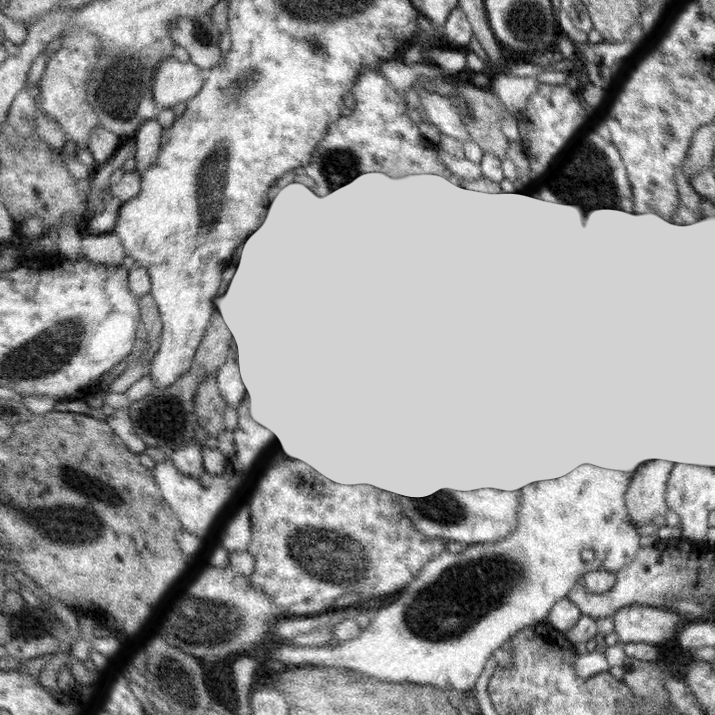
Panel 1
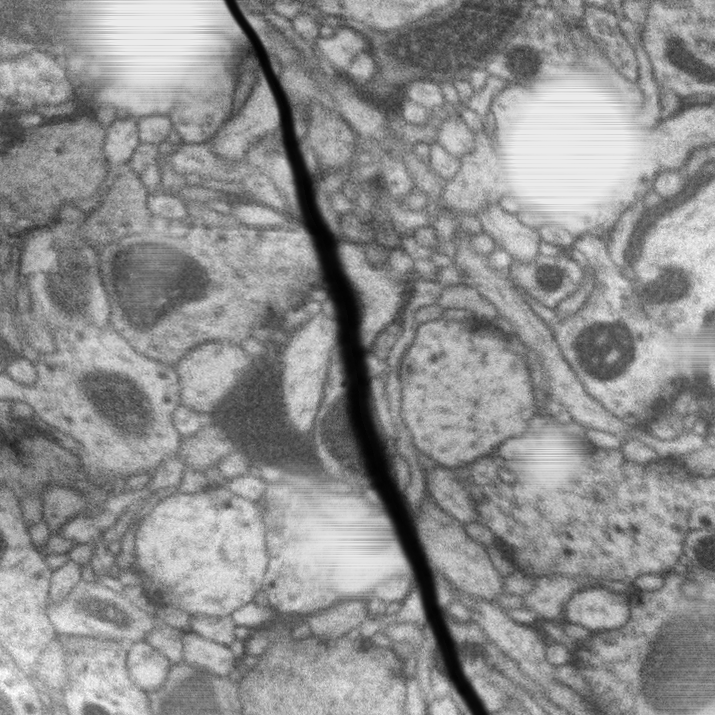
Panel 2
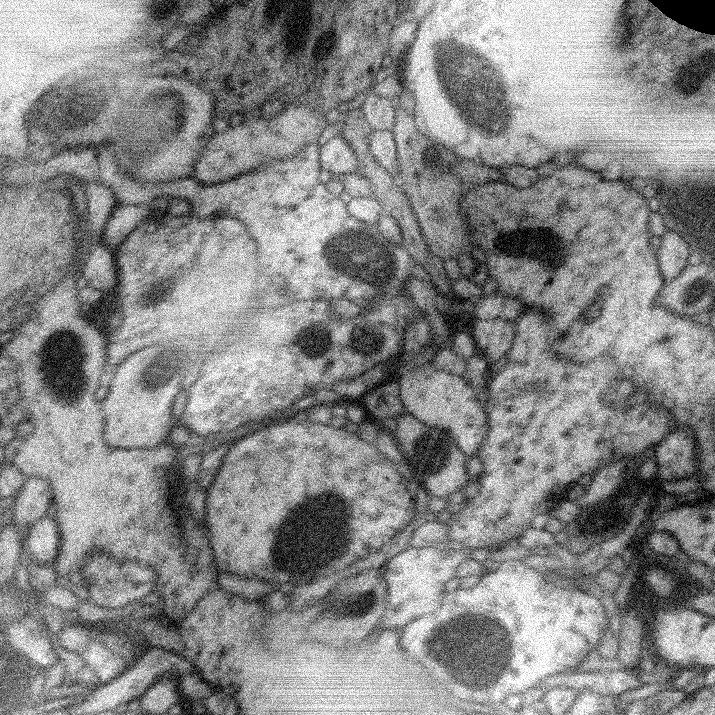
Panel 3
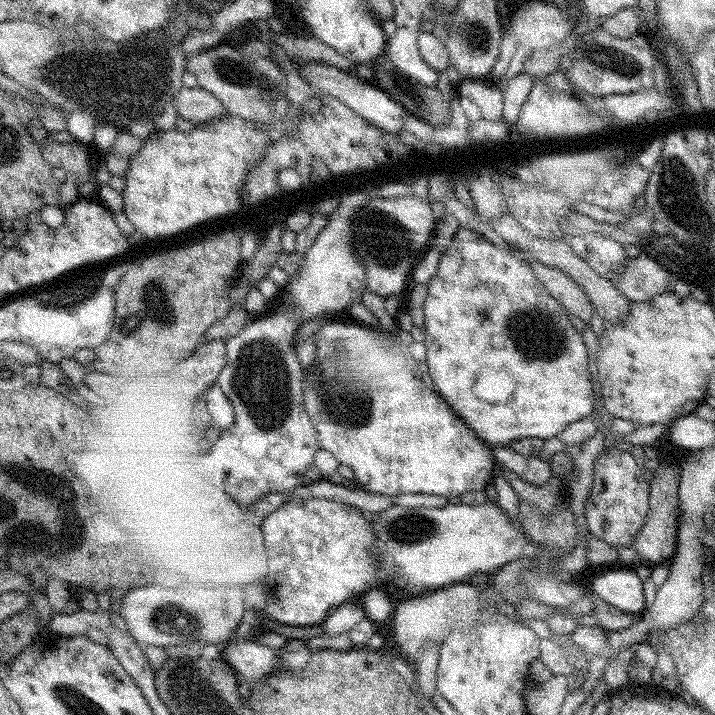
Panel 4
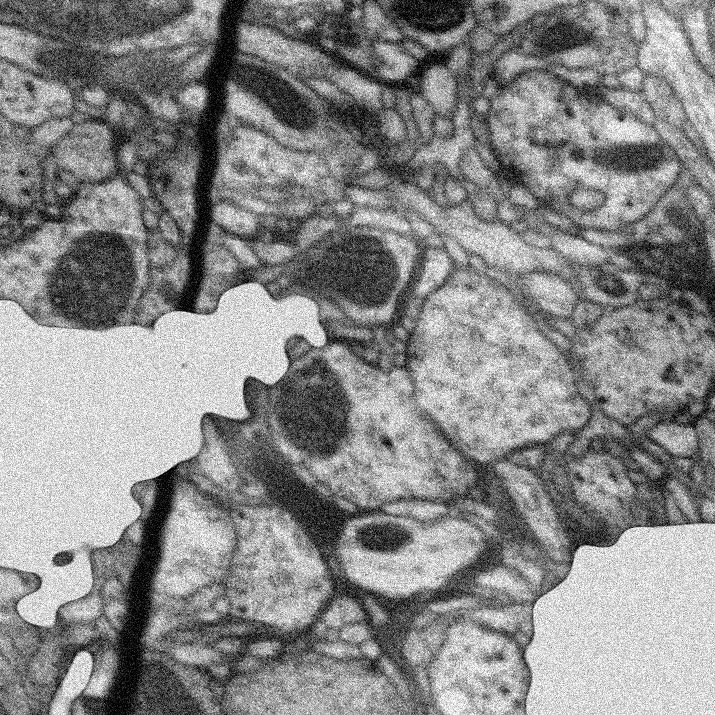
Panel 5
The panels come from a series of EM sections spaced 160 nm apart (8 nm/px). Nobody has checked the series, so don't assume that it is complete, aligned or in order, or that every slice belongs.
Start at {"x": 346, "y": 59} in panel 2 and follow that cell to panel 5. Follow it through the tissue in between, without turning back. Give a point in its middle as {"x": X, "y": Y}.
{"x": 379, "y": 27}

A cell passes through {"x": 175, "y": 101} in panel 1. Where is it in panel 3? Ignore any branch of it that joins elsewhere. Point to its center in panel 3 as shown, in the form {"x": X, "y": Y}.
{"x": 671, "y": 254}

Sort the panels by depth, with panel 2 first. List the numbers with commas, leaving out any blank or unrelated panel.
2, 5, 4, 3, 1

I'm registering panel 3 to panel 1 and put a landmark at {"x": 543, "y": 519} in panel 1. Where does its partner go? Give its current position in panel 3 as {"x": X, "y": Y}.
{"x": 110, "y": 480}

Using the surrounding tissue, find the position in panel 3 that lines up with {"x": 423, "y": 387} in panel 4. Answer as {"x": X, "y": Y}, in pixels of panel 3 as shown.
{"x": 299, "y": 402}

